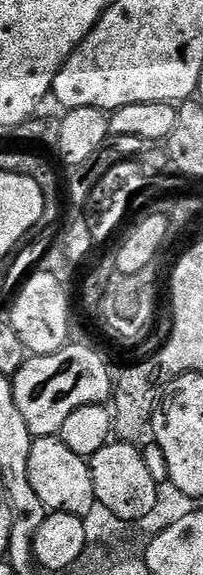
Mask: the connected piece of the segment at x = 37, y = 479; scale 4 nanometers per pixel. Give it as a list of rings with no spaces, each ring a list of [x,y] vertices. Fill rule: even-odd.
[[[61,436],[35,437],[32,455],[28,455],[28,479],[36,495],[40,495],[40,503],[44,503],[47,510],[71,513],[86,519],[96,509],[90,462],[87,458],[76,455],[72,447],[63,443]]]

